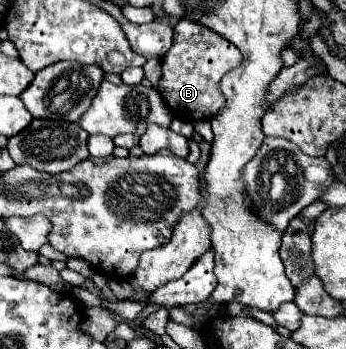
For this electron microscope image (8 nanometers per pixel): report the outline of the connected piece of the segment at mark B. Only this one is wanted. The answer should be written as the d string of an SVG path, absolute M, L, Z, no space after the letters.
M179 20L179 24L173 28L173 46L161 58L163 76L159 80L159 92L175 118L187 122L209 120L213 118L213 114L219 112L221 104L225 102L221 100L217 82L239 62L241 52L237 52L237 48L229 44L223 36L217 36L197 22Z

